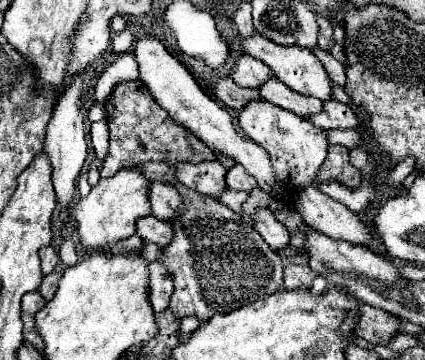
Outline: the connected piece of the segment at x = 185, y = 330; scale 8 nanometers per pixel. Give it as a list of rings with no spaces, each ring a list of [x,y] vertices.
[[[186,316],[186,318],[182,318],[182,328],[180,328],[180,334],[184,336],[184,340],[196,330],[200,326],[200,320],[198,318],[194,318],[194,316]]]

